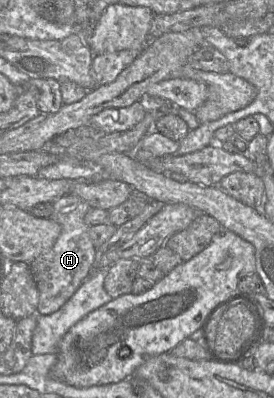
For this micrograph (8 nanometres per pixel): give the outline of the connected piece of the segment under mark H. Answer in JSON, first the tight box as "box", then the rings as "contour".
{"box":[30,194,99,315],"contour":[[[74,194],[62,196],[53,204],[51,218],[60,224],[61,233],[50,250],[30,263],[39,291],[37,315],[49,315],[59,310],[96,269],[99,256],[89,236],[90,227],[84,220],[91,206]]]}

